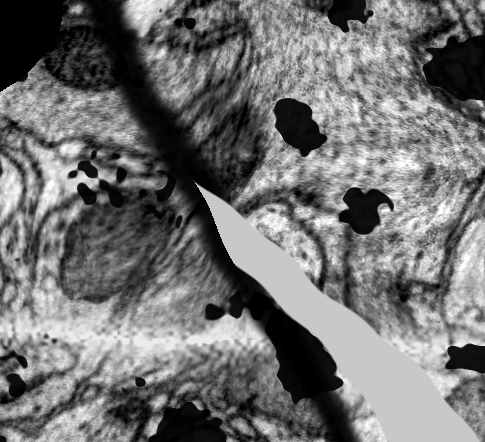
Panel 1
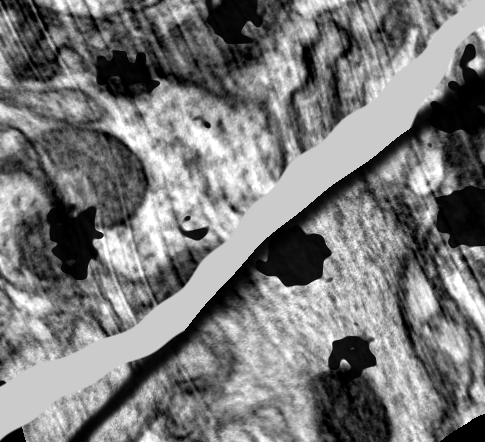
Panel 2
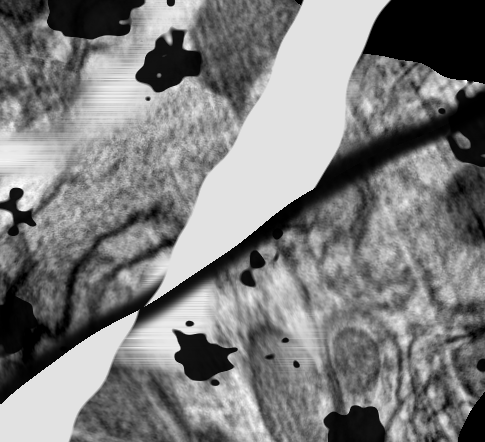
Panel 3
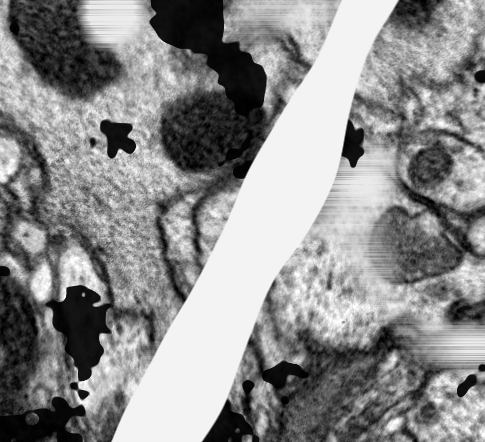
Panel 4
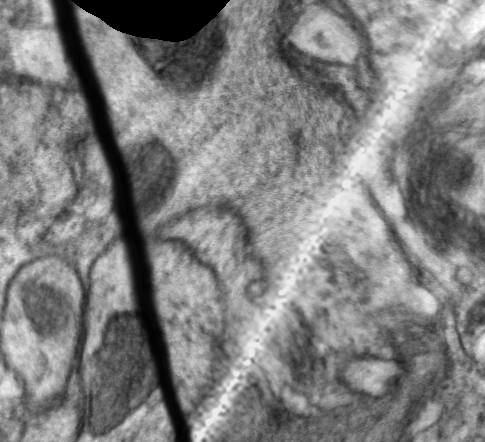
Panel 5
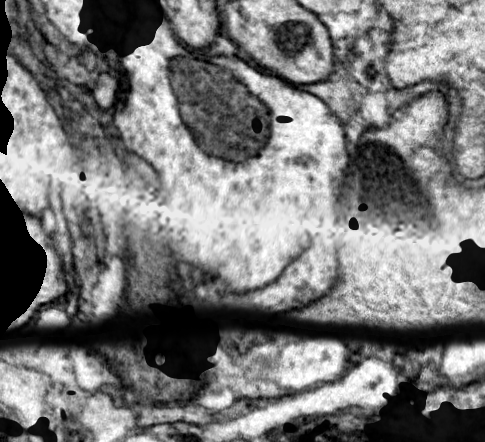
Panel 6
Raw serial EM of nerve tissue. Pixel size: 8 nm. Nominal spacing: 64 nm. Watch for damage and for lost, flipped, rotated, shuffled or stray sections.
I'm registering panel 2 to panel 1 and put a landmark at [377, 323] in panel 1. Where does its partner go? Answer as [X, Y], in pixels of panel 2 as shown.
[312, 78]

